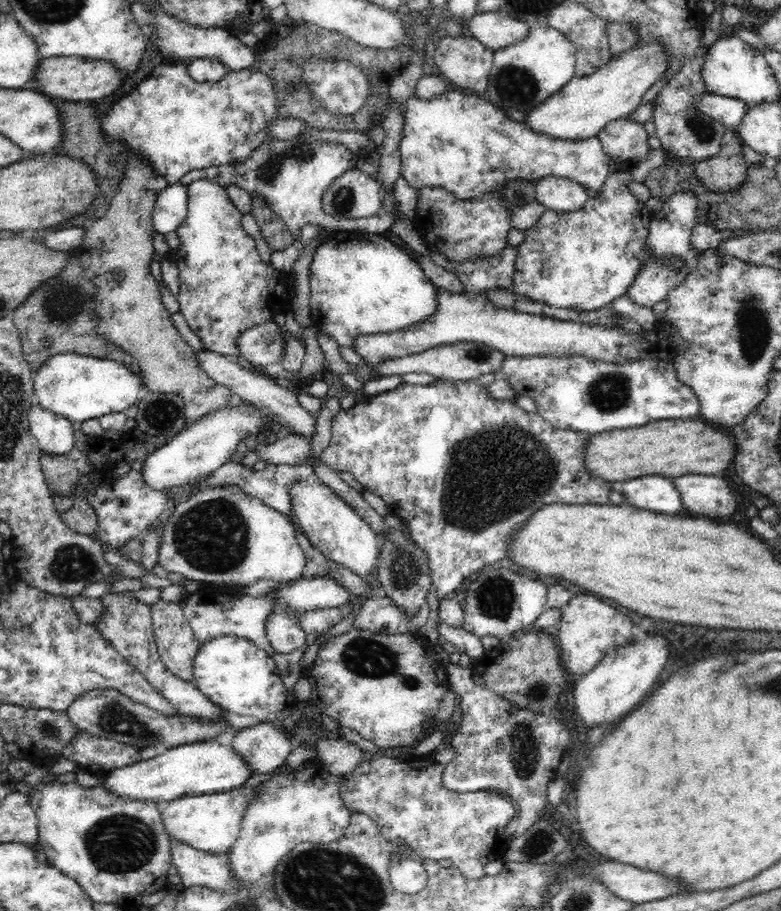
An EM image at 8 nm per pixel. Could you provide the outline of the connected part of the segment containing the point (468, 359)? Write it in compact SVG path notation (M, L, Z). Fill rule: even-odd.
M446 343L441 346L430 347L428 350L420 351L418 354L411 354L396 360L378 363L370 375L375 377L394 376L394 374L402 376L402 374L410 372L420 372L446 381L466 382L477 380L482 374L495 373L497 370L501 370L504 360L506 360L506 353L504 351L496 350L483 343Z

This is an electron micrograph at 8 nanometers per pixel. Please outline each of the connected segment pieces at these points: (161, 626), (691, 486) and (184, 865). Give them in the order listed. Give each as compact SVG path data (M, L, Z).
M160 599L149 606L149 612L152 613L157 651L164 661L167 670L182 680L192 682L193 660L201 648L201 643L195 637L190 622L183 613L182 603L164 602Z
M682 475L674 479L683 501L683 512L724 518L736 512L732 488L721 475Z
M170 838L170 850L172 864L177 867L182 886L201 884L215 890L232 890L232 886L236 886L231 878L227 854L208 854L180 842L177 838Z

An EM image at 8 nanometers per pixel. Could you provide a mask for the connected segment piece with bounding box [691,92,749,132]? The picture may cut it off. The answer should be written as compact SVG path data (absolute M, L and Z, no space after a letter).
M714 93L696 95L692 99L692 106L697 112L706 113L714 120L721 122L726 129L737 130L740 126L741 116L749 103L738 100L737 98L728 98Z

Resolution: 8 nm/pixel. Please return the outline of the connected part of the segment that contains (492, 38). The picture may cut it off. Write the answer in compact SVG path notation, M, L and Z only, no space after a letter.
M481 11L469 19L470 34L493 51L524 38L529 29L525 22L506 12Z

